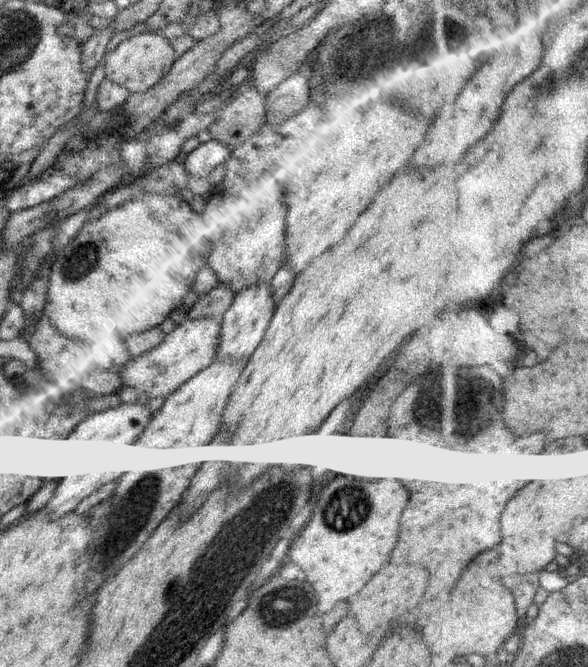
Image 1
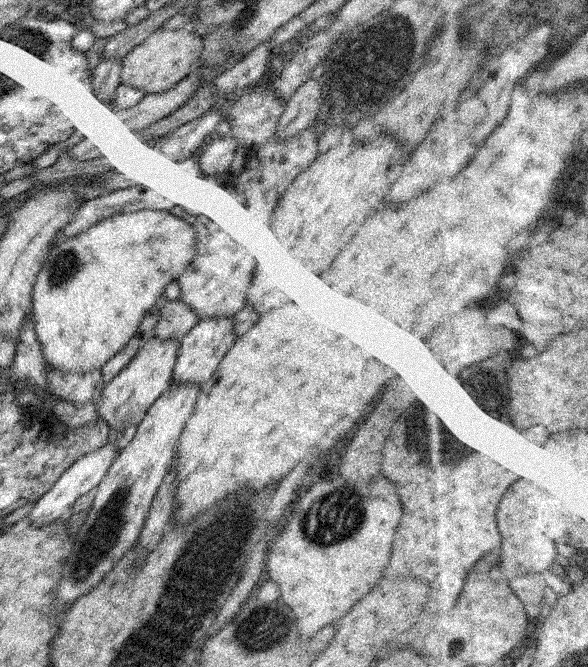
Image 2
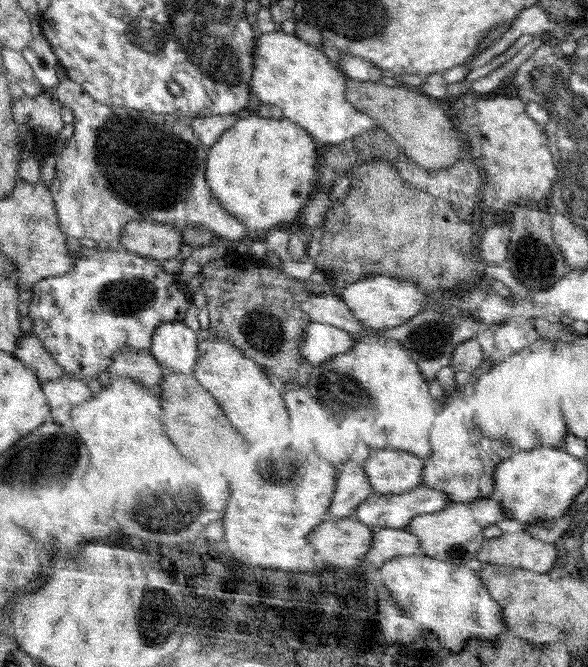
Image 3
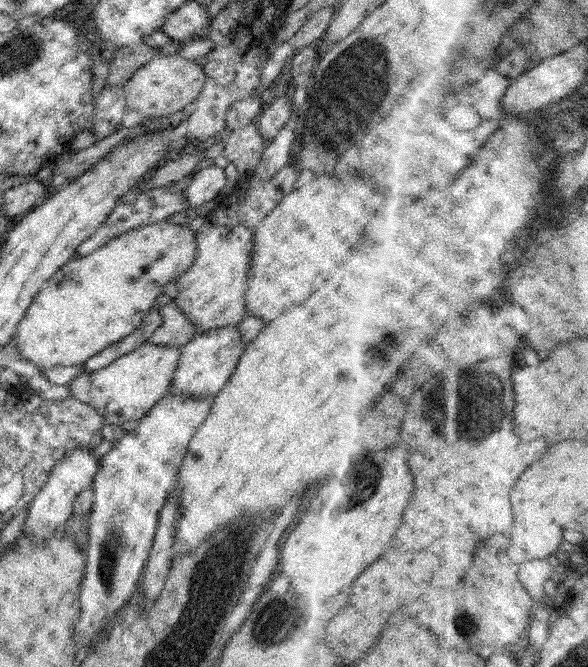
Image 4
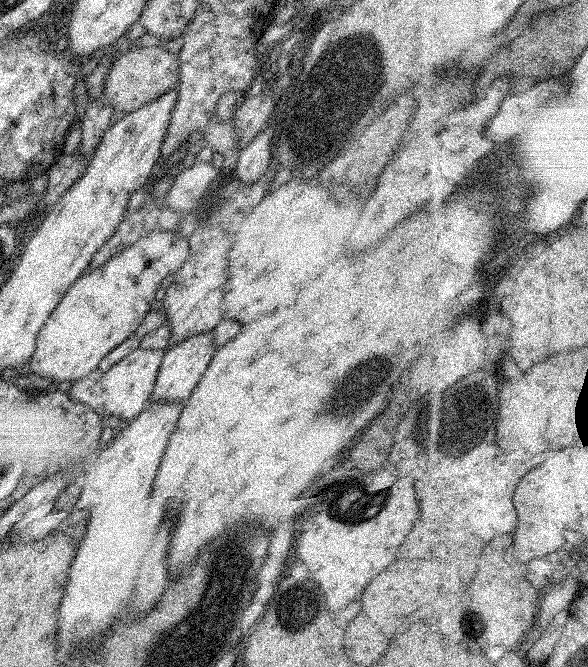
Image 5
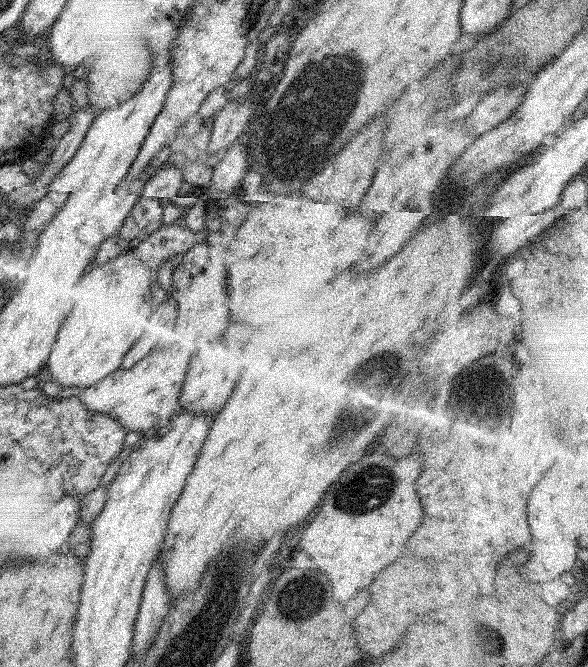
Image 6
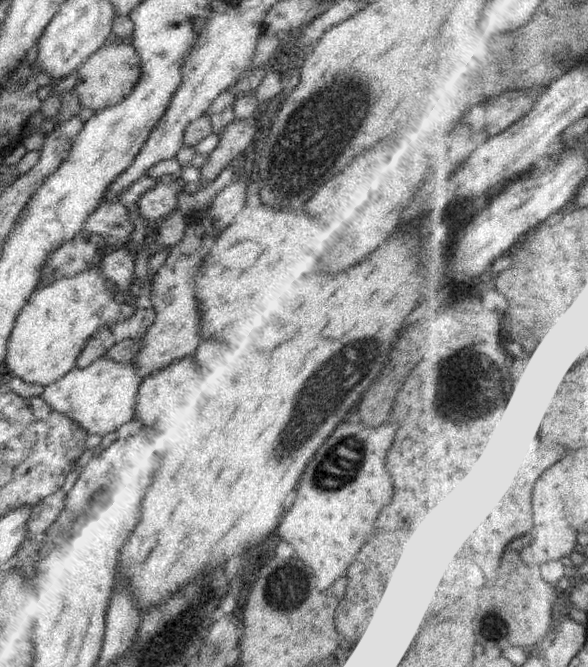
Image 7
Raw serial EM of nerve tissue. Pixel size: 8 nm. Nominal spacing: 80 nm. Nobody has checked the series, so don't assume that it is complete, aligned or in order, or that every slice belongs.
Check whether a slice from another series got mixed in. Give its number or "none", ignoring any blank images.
3

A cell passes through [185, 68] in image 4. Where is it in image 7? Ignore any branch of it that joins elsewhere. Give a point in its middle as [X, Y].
[110, 74]

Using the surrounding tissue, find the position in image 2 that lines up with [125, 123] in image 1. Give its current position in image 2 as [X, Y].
[145, 118]

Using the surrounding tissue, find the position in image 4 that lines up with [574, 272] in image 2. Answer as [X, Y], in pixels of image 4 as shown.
[580, 271]

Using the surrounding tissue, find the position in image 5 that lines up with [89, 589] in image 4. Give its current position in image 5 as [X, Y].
[86, 567]

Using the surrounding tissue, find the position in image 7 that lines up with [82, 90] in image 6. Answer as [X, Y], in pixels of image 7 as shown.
[75, 86]

